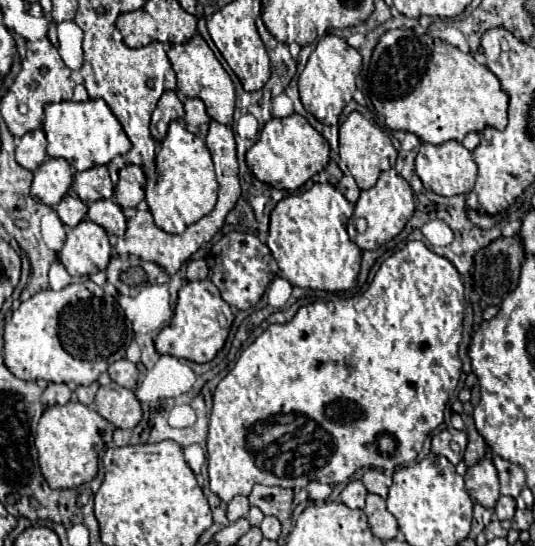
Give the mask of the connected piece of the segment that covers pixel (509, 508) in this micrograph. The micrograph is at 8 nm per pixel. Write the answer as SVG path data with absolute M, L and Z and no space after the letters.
M502 495L494 507L498 519L512 519L514 517L514 511L516 511L516 501L514 497L508 497L508 495Z

